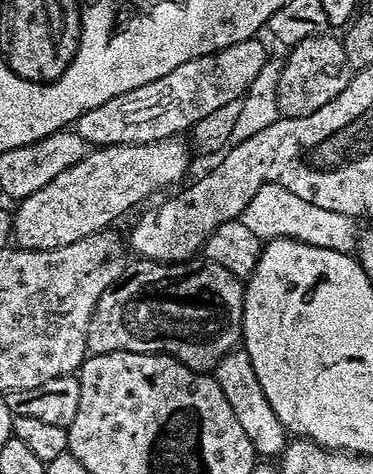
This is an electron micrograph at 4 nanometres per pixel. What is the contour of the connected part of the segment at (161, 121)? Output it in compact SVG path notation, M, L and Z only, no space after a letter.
M259 38L238 41L238 45L230 45L221 51L215 51L202 57L194 57L194 61L186 61L186 65L178 65L178 69L170 69L166 77L158 77L158 81L150 81L150 85L142 85L138 89L130 89L130 93L122 93L118 97L110 97L110 101L98 105L98 109L90 109L82 113L74 124L77 135L84 138L85 144L93 148L113 147L123 143L153 143L159 139L171 139L179 136L180 131L192 129L198 121L210 113L227 105L230 101L241 98L248 86L262 73L262 65L267 63L270 55L264 52Z

